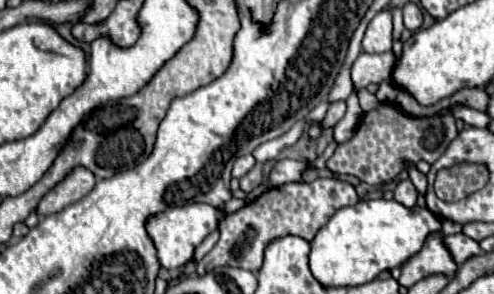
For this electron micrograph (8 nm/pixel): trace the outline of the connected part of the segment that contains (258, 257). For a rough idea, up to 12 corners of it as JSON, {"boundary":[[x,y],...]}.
{"boundary":[[317,178],[269,188],[219,220],[199,262],[261,270],[283,236],[307,242],[345,206],[349,182]]}

